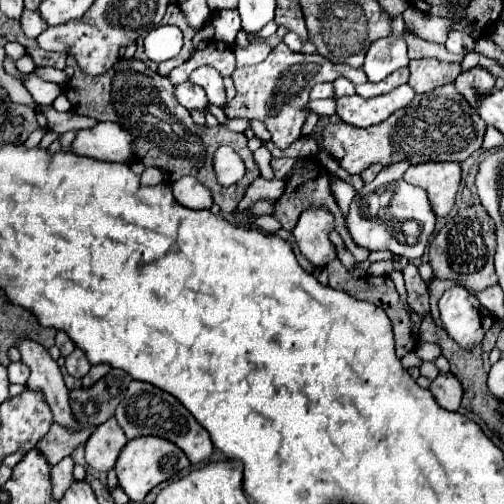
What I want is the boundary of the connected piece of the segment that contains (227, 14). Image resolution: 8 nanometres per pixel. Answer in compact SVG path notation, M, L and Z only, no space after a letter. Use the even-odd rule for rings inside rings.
M219 10L219 12L213 12L211 24L215 28L215 40L225 42L229 46L235 44L235 36L241 30L241 20L239 20L237 10Z

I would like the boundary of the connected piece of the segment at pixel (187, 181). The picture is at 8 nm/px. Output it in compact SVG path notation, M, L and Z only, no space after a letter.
M181 178L177 182L173 182L173 196L179 204L183 204L185 208L191 210L203 210L203 208L211 208L211 194L205 186L201 186L201 182L197 182L195 178Z

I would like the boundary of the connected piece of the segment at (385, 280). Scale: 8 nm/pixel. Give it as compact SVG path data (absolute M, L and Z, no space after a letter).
M339 260L329 262L329 264L327 264L327 270L329 270L329 284L331 284L333 288L343 290L343 292L347 292L349 296L353 296L353 298L357 298L357 300L367 300L367 302L371 302L371 304L375 304L375 306L379 306L379 308L385 310L385 314L389 316L389 320L391 320L391 324L393 324L395 348L397 348L397 356L399 356L399 358L415 348L415 340L413 340L413 336L411 336L409 316L407 316L407 312L405 312L405 308L403 308L403 304L401 304L401 300L399 300L399 294L397 294L397 290L395 290L395 284L393 284L393 280L391 280L389 276L371 276L371 274L367 274L367 276L361 276L361 278L351 278L349 272L347 272L347 268L345 268Z

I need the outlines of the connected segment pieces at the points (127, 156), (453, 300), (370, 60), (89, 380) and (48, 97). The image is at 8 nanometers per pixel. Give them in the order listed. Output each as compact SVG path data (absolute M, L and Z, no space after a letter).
M99 122L95 128L77 130L71 144L73 154L103 162L131 160L131 136L115 122Z
M453 286L439 300L441 322L447 334L463 348L471 350L483 342L487 328L493 324L493 314L463 286Z
M395 16L391 20L391 34L385 38L379 38L369 46L363 68L371 82L379 82L387 78L391 72L395 72L397 68L403 68L409 64L407 46L403 40L399 40L403 30L405 30L403 16Z
M95 364L95 366L91 366L89 374L83 376L83 386L91 386L91 384L95 384L95 382L97 382L101 376L105 376L109 370L111 370L109 364Z
M31 76L27 78L25 82L25 88L29 90L29 94L33 96L33 100L37 104L53 104L53 100L61 94L61 86L55 84L55 82L45 82L37 76Z

